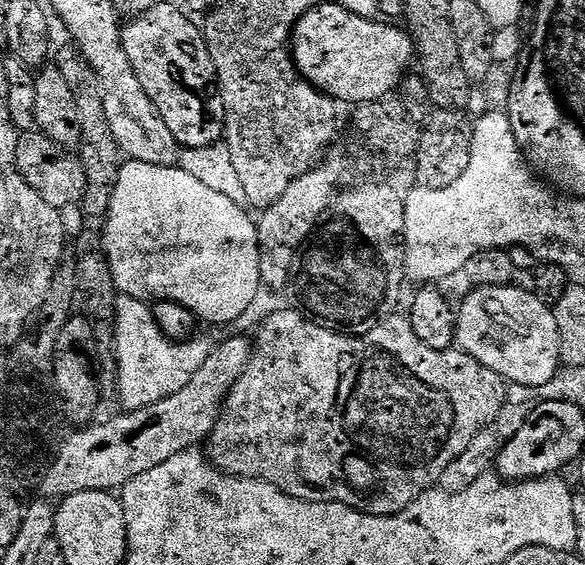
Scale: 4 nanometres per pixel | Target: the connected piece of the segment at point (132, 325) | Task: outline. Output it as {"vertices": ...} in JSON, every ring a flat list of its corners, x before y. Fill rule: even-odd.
{"vertices":[[118,296,115,303,121,309,121,385,125,385,125,401,129,401,129,411,134,409,147,409,150,405,159,403,171,395,175,395,197,374,199,367,207,363,212,355,214,346,205,341,190,339,183,342,168,341,159,331,159,327,153,318,153,310,144,301,138,301,135,297]]}

